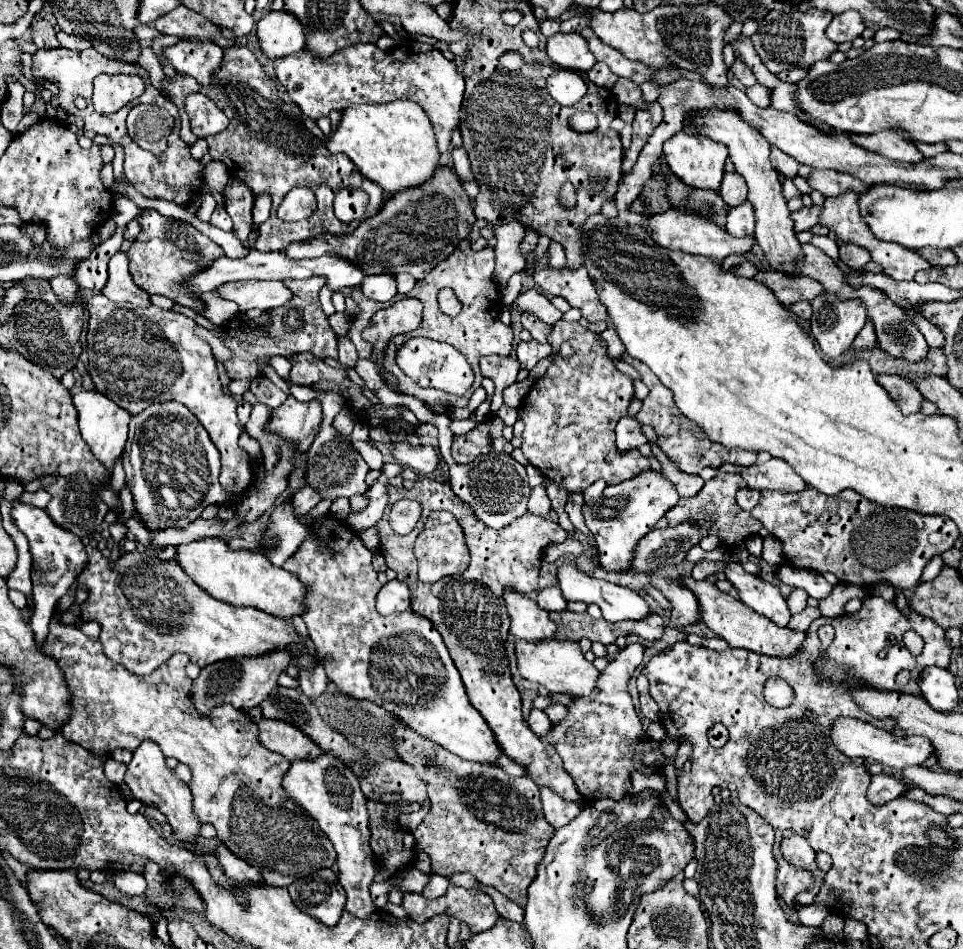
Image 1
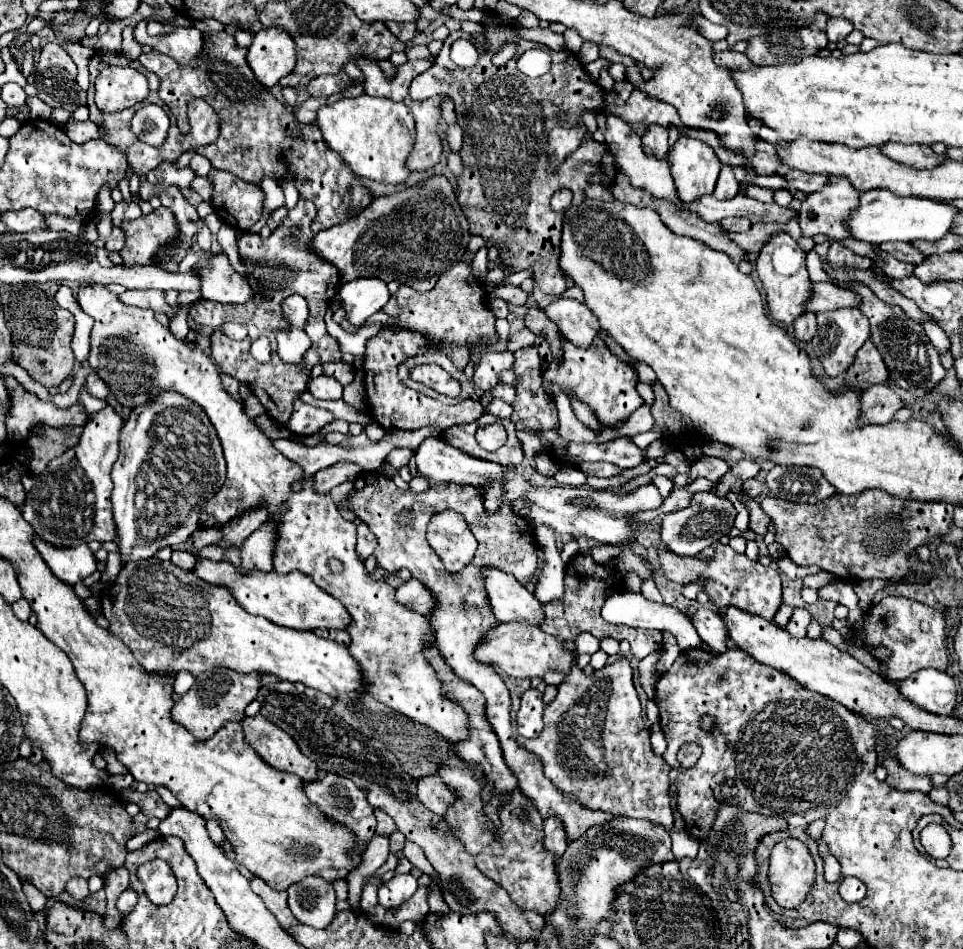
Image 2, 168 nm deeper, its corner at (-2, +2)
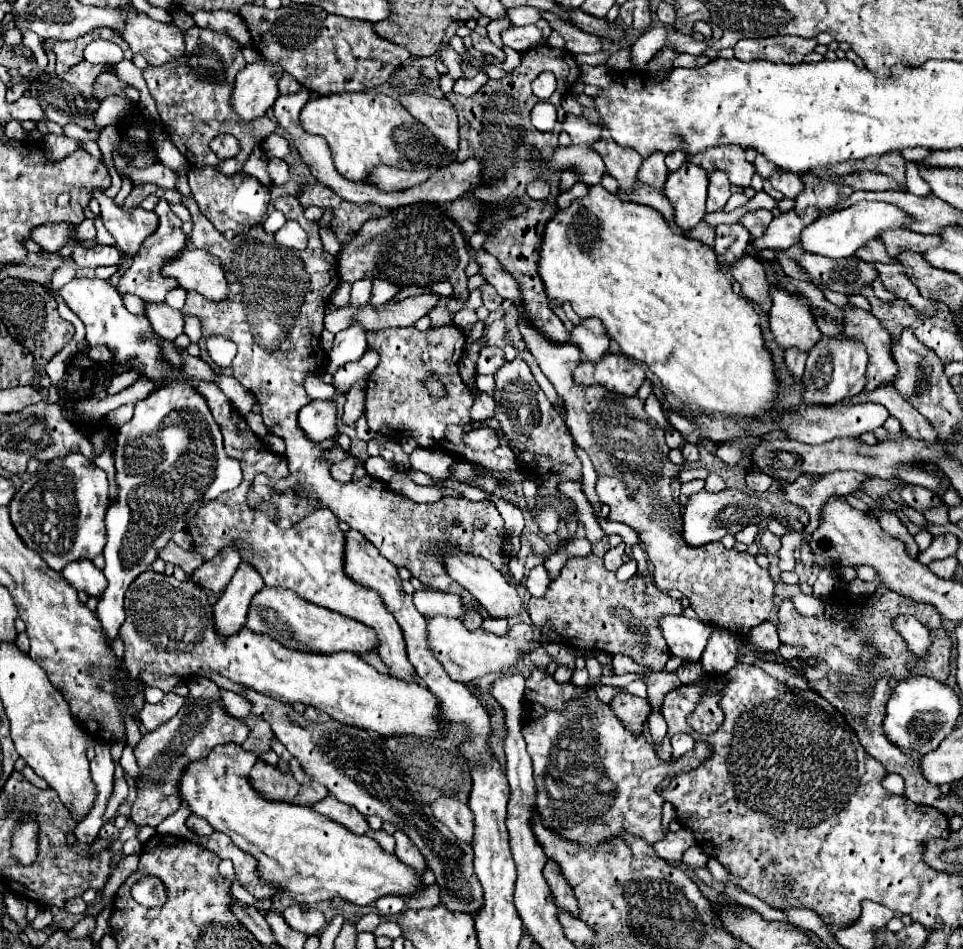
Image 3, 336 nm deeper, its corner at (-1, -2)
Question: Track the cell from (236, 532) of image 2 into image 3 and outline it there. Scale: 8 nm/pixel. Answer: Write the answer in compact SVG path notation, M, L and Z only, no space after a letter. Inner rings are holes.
M235 545L225 547L223 551L219 551L217 559L211 559L209 563L203 563L199 569L195 569L195 583L199 583L199 587L219 593L227 587L239 563L241 563L239 547Z

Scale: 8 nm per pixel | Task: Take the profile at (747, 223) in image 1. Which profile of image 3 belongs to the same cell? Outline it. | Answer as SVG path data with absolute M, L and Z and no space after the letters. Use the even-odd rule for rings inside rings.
M739 223L719 225L715 231L717 231L717 237L715 237L717 255L723 255L727 261L735 261L737 257L743 257L751 241L751 233L743 225Z

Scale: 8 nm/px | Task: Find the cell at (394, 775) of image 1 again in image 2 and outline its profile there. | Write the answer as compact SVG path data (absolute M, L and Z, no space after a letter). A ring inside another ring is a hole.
M438 775L418 779L416 785L418 785L418 799L420 799L420 803L424 803L430 811L434 811L440 817L446 815L446 811L456 801L456 795L452 793L452 789Z

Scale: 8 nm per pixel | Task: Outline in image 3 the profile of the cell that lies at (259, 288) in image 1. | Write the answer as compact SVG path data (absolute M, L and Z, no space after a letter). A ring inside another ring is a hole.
M187 247L177 259L167 263L161 273L165 277L175 277L183 289L197 291L209 301L221 303L221 299L227 299L229 283L225 271L219 259L203 249Z

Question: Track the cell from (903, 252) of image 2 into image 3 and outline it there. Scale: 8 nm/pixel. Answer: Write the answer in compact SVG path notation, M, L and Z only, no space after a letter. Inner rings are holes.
M875 239L875 241L871 241L871 243L867 243L863 249L859 249L857 253L855 253L859 259L863 259L863 261L867 261L867 263L895 263L895 261L899 261L899 259L893 259L893 257L889 257L887 255L887 249L885 249L885 245L883 245L883 241L881 239Z

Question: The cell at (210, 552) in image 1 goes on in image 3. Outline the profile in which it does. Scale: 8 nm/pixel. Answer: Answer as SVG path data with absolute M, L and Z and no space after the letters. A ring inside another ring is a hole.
M263 587L253 599L247 613L247 627L255 633L265 633L271 639L283 643L285 647L299 649L299 651L319 651L319 653L333 653L333 651L351 651L351 653L365 653L375 649L377 637L375 631L355 619L339 615L331 609L307 603L299 599L295 591L279 589L279 587Z

